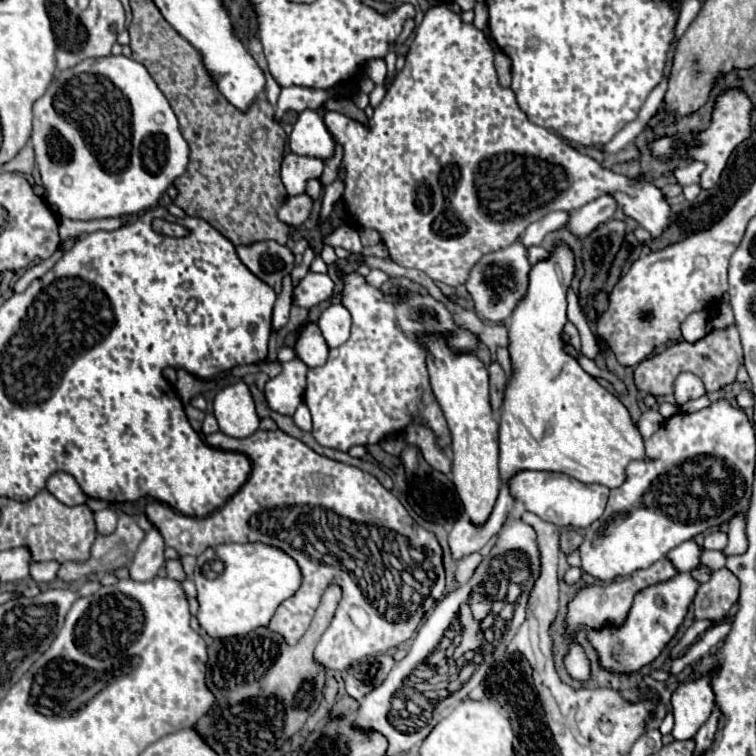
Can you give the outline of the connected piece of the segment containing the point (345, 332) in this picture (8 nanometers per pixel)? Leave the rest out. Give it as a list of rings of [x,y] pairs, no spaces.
[[[343,305],[327,307],[319,319],[319,327],[331,349],[343,345],[349,339],[349,329],[351,329],[349,311]]]

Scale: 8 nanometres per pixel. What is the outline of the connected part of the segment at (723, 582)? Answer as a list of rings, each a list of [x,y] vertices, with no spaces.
[[[727,567],[717,569],[707,583],[701,583],[693,607],[695,607],[695,619],[709,619],[713,623],[719,623],[725,619],[729,609],[739,599],[739,579],[735,573],[731,573]]]

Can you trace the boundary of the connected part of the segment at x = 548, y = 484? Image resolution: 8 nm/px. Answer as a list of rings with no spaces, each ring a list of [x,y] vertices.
[[[529,469],[517,471],[509,479],[509,493],[515,501],[521,501],[529,513],[539,515],[543,521],[573,529],[587,529],[593,521],[597,521],[603,515],[609,499],[609,489],[605,485],[581,483],[565,473],[529,471]]]

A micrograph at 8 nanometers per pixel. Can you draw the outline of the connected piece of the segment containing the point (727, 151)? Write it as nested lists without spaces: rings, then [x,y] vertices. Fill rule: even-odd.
[[[727,87],[717,95],[715,105],[713,105],[711,123],[705,131],[695,131],[685,141],[679,141],[677,137],[669,137],[669,135],[655,137],[653,141],[647,143],[647,151],[659,161],[671,161],[675,157],[679,157],[687,163],[703,161],[707,165],[707,169],[701,173],[701,187],[711,189],[719,181],[719,177],[727,165],[727,159],[735,151],[735,147],[751,137],[751,113],[753,113],[753,101],[749,99],[749,95],[741,87]]]

